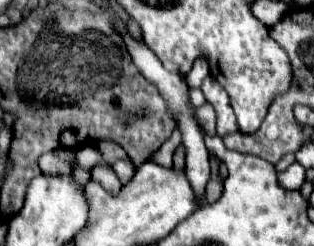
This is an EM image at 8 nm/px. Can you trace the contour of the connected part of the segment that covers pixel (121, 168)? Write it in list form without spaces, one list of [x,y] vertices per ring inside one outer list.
[[[117,160],[117,162],[113,164],[113,170],[115,170],[115,174],[119,176],[119,180],[121,180],[123,184],[127,184],[127,182],[133,178],[133,174],[135,174],[135,168],[133,168],[129,162],[123,162],[123,160]]]

